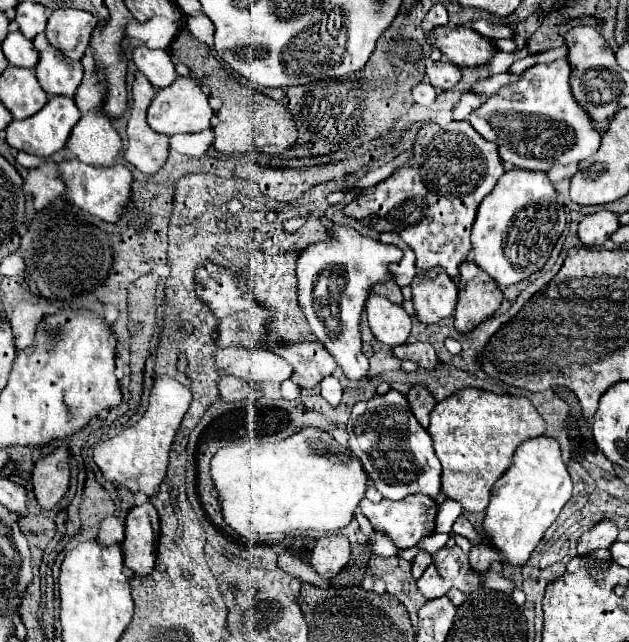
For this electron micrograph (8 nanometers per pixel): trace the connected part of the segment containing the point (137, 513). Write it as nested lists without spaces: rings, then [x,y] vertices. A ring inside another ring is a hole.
[[[134,506],[126,516],[126,536],[122,542],[124,564],[136,576],[148,576],[154,570],[154,530],[144,508]]]

